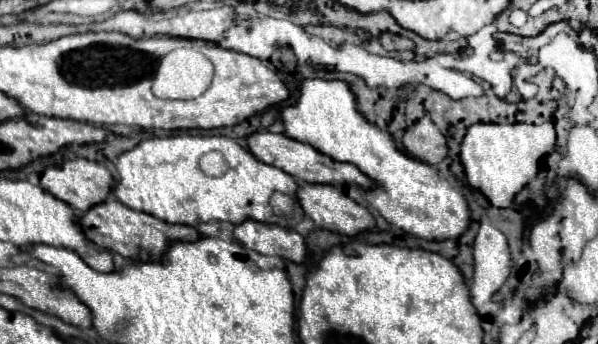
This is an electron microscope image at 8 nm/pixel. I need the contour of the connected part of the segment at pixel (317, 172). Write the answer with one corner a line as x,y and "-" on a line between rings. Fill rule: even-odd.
254,132
246,138
246,146
248,150
266,164
272,164
280,170
284,170
286,174
302,180
302,182
318,182
318,184
344,184
344,186
356,186
360,190
368,190
370,188
370,178
366,178
356,166
352,164
342,164
342,162
334,162
328,156
320,154
318,150
314,150
310,144
302,144
296,142
292,138
286,138
284,134
272,134
272,132

